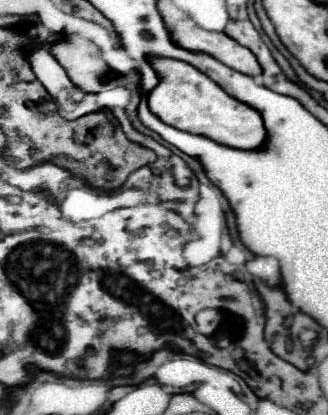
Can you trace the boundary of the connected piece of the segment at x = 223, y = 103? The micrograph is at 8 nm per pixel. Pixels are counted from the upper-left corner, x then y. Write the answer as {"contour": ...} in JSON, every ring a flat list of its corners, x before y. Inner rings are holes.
{"contour":[[150,57,148,61,160,79,160,83,148,93,148,107,162,123,236,149,262,147,266,131,256,109,230,97,210,77,184,61,164,57]]}

